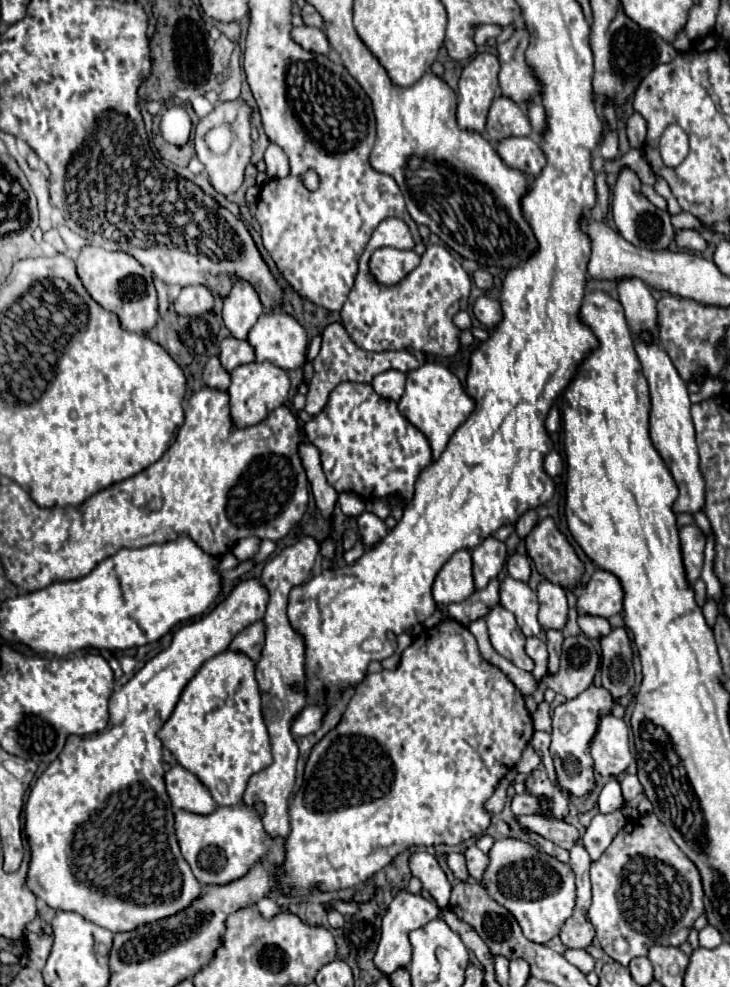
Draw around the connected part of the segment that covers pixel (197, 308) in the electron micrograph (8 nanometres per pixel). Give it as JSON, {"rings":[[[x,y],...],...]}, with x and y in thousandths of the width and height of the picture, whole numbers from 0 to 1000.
{"rings":[[[256,290],[237,310],[245,320],[275,320],[292,312],[292,298],[284,290]]]}

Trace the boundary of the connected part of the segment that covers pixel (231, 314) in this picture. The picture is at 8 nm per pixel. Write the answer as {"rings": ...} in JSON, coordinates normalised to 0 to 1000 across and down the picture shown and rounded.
{"rings":[[[325,286],[305,306],[305,326],[316,340],[338,344],[341,334],[349,330],[352,322],[360,318],[360,310],[347,290],[338,286]]]}

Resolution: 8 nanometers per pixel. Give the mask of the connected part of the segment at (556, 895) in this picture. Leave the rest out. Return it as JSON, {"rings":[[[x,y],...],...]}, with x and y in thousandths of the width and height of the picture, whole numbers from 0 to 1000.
{"rings":[[[711,849],[678,851],[659,896],[678,914],[705,928],[716,948],[736,956],[749,956],[760,950],[788,920],[788,886],[782,877]]]}

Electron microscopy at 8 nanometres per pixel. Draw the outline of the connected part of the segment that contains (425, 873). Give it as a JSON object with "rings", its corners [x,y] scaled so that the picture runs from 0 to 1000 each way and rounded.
{"rings":[[[571,863],[560,871],[560,879],[568,890],[577,892],[579,900],[590,906],[590,910],[599,914],[601,920],[610,920],[615,916],[618,896],[610,888],[610,883],[601,879],[599,871],[588,863]]]}

